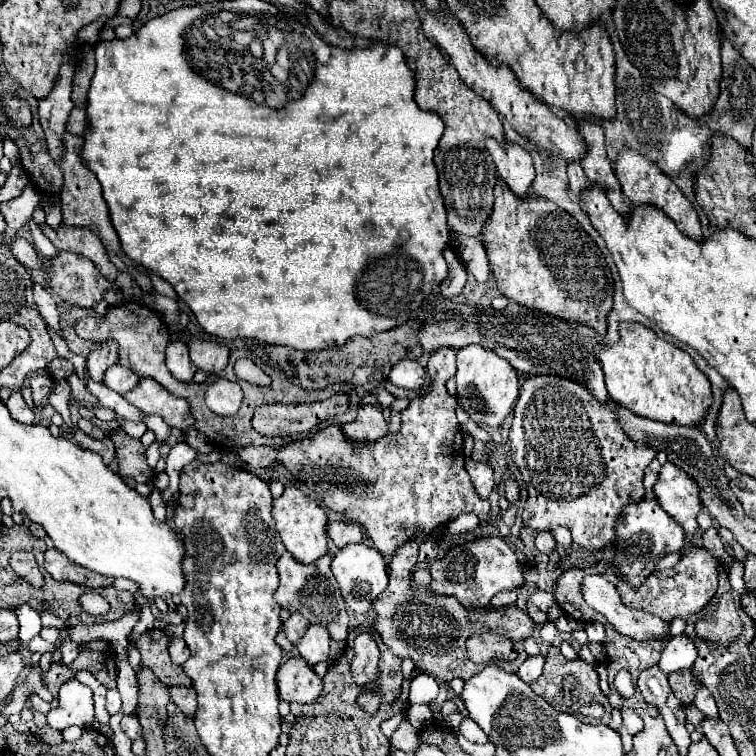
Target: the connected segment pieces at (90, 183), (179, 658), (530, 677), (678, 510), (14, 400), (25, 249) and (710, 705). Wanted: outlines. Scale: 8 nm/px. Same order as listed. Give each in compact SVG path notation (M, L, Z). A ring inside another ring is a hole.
M65 131L65 161L61 163L63 175L65 175L65 183L61 189L61 205L63 205L63 223L67 225L81 225L81 227L89 227L91 231L95 231L103 245L107 249L113 249L115 253L121 249L119 247L119 237L113 229L111 223L111 215L107 209L107 203L103 199L101 193L101 183L97 181L95 173L87 167L87 163L81 157L81 147L83 147L83 135L73 135L69 131Z
M175 637L169 645L169 653L171 653L171 659L173 663L177 665L183 665L187 659L189 659L189 649L187 649L187 643L181 639L181 637Z
M537 655L537 657L529 657L517 671L517 675L525 681L525 683L533 683L541 671L543 671L543 665L545 665L545 657L543 655Z
M665 463L659 471L659 481L655 483L653 491L661 507L683 525L685 533L693 535L701 531L697 523L697 515L703 509L701 489L693 477L689 477L677 465Z
M21 391L11 393L11 397L7 399L7 407L11 409L11 413L17 421L23 421L23 423L33 423L35 421L35 413L33 413L33 409L27 407Z
M21 235L13 237L13 241L11 241L9 247L11 247L13 257L21 265L25 265L27 269L43 269L45 267L43 261L41 261L41 257L39 257L39 253L33 249L33 245L25 237L21 237Z
M705 687L699 689L699 693L697 693L693 705L695 705L697 709L701 709L701 711L705 713L705 717L717 717L717 705L715 705L715 699L711 697L711 693L709 693Z

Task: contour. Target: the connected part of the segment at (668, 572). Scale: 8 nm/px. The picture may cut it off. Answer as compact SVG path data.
M693 547L687 549L681 557L681 561L673 569L663 569L651 573L641 587L631 587L625 581L617 583L617 591L621 595L623 605L631 609L643 609L647 613L653 613L661 617L663 621L671 623L675 617L687 619L693 613L703 611L711 599L715 597L719 583L719 561L707 553L705 547Z

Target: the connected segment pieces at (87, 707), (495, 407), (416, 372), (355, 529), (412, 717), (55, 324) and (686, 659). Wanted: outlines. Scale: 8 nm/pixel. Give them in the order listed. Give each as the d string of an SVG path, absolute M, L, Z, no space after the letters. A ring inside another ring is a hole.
M77 679L65 681L57 695L57 709L51 709L47 713L49 727L59 731L69 725L87 727L93 723L93 719L93 691Z
M481 345L457 349L455 381L459 405L465 409L469 419L473 419L481 427L501 427L519 399L519 377L513 365L509 365L509 361L501 359L491 349L483 349Z
M405 359L393 365L389 373L389 381L403 389L419 389L425 383L425 369L417 361Z
M333 521L327 525L327 535L337 547L345 547L349 543L361 543L363 533L361 527L353 521Z
M412 704L407 711L407 719L419 733L421 729L433 724L433 712L428 705Z
M35 283L33 285L33 295L35 295L35 304L41 317L45 319L45 323L49 325L49 329L53 333L57 333L61 337L61 328L59 324L59 311L51 293L41 285L41 283Z
M677 635L665 643L658 666L666 674L670 674L691 667L695 659L697 659L697 649L693 641L687 639L687 635Z

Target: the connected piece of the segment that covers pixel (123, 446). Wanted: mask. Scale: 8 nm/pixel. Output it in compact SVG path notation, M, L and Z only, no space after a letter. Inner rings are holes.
M117 429L111 435L111 441L115 443L115 451L117 451L119 475L131 477L137 483L151 483L155 471L147 465L145 447L141 445L141 441L129 437L123 429Z

